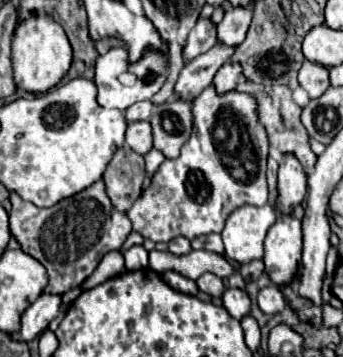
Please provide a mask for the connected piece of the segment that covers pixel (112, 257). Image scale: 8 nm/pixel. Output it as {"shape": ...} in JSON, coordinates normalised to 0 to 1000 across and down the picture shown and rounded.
{"shape":[[[318,703],[318,709],[294,725],[289,748],[277,754],[277,765],[242,793],[242,810],[265,810],[265,804],[277,804],[277,798],[289,798],[289,793],[300,793],[300,787],[312,787],[312,782],[324,782],[324,776],[359,765],[359,759],[364,759],[359,714],[353,714],[347,703]]]}

